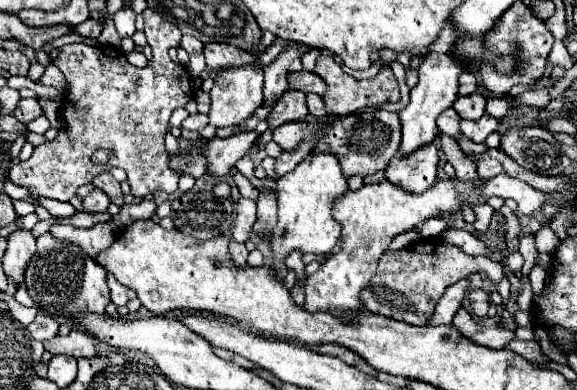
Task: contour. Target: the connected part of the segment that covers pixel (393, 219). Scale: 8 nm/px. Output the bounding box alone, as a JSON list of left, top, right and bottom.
[306,176,546,318]

